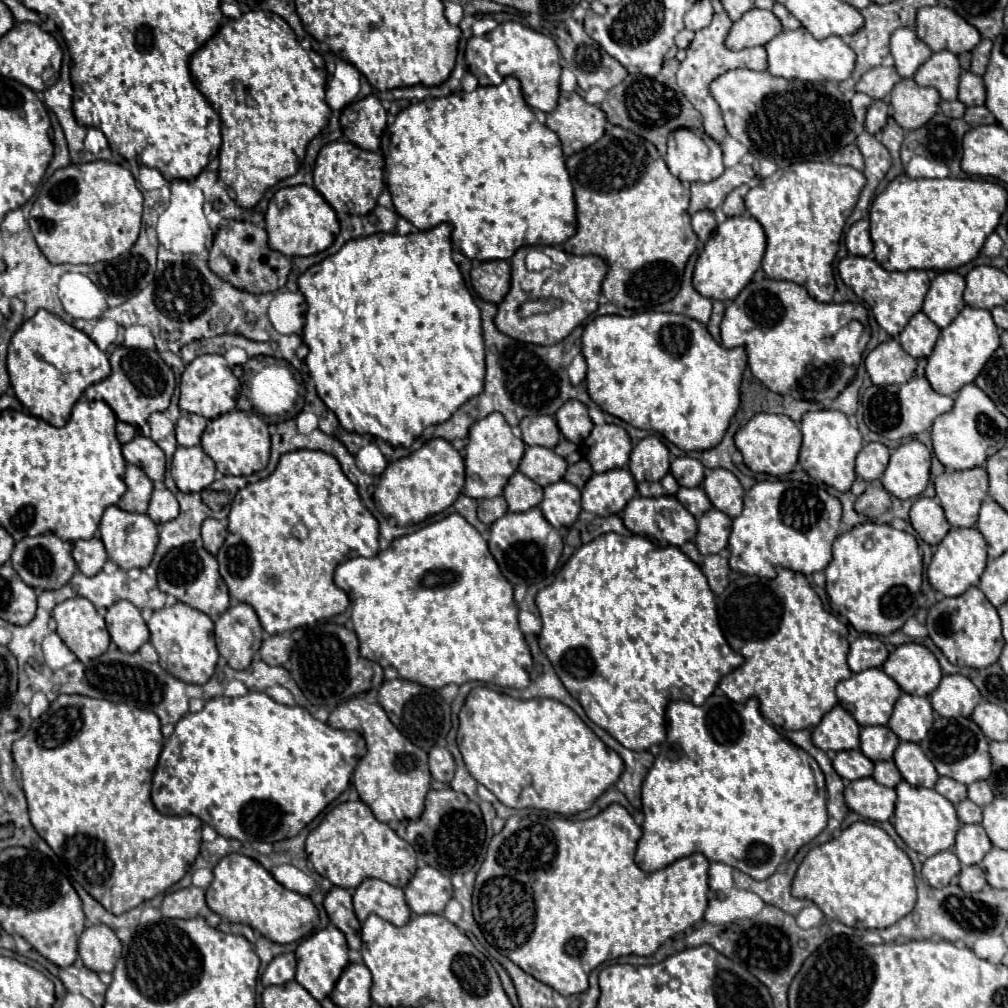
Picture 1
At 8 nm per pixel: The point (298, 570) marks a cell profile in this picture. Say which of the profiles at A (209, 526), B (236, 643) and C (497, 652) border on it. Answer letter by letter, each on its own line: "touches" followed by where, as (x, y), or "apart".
A: touches (225, 536)
B: touches (255, 613)
C: touches (335, 570)

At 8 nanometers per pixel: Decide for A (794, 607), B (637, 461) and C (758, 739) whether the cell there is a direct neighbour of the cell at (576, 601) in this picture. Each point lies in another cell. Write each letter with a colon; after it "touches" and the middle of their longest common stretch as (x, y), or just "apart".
A: touches (726, 641)
B: apart
C: touches (685, 701)

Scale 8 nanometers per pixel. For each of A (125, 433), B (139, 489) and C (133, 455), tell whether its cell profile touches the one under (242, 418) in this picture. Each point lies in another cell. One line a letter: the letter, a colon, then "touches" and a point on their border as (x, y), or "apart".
A: apart
B: apart
C: apart

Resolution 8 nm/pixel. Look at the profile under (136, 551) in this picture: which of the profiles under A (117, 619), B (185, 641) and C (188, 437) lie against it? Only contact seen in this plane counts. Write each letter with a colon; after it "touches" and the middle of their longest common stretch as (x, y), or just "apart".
A: apart
B: apart
C: apart

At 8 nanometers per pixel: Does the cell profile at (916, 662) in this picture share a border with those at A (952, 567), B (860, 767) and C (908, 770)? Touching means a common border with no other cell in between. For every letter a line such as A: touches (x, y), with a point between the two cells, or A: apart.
A: apart
B: apart
C: apart

